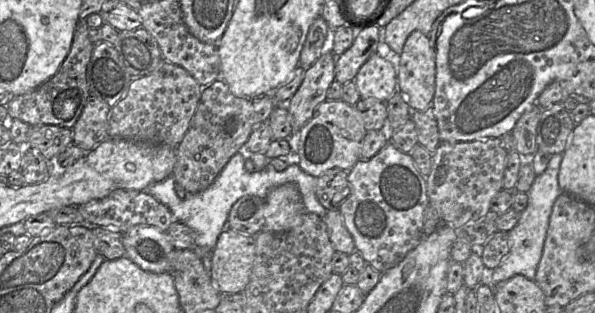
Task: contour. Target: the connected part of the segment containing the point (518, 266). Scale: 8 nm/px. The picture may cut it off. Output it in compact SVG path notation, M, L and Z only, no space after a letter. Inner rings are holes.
M562 153L552 155L544 173L535 177L532 186L526 193L528 197L527 206L520 213L518 223L508 232L509 253L502 263L491 271L491 284L488 286L495 286L515 275L522 275L529 280L535 279L537 267L542 257L552 207L556 199L562 194L558 182L562 158Z

